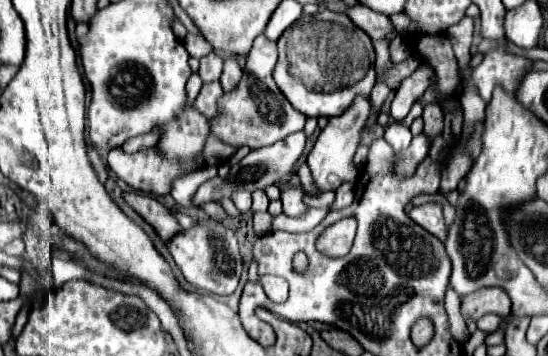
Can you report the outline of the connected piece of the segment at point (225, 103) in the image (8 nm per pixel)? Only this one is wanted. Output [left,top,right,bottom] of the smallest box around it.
[212,35,306,147]

